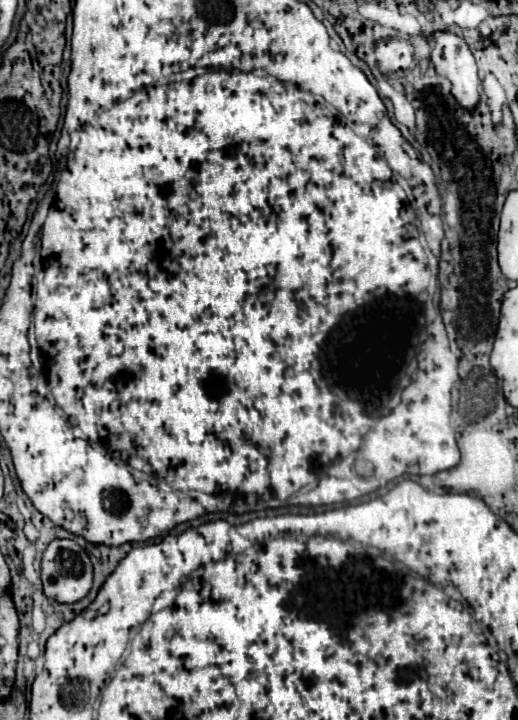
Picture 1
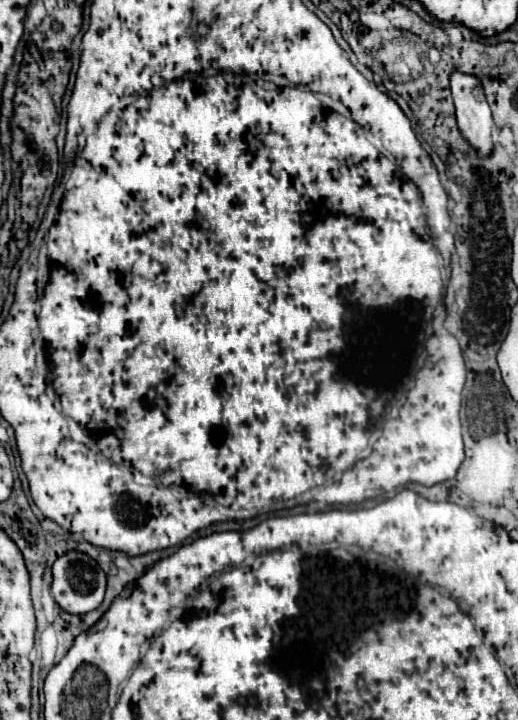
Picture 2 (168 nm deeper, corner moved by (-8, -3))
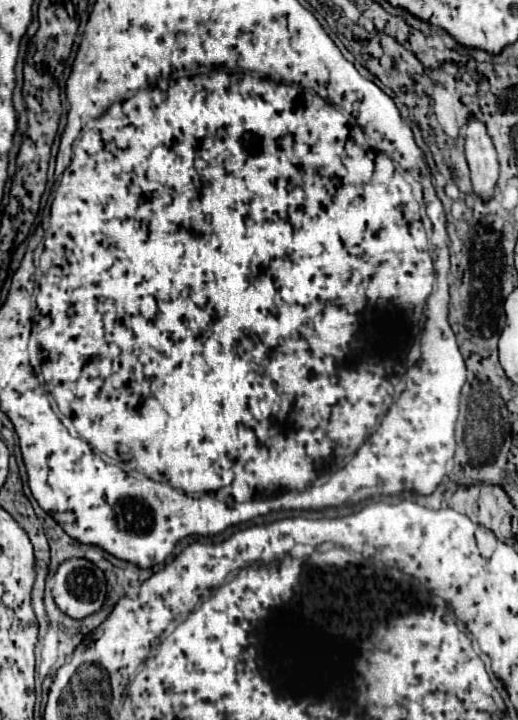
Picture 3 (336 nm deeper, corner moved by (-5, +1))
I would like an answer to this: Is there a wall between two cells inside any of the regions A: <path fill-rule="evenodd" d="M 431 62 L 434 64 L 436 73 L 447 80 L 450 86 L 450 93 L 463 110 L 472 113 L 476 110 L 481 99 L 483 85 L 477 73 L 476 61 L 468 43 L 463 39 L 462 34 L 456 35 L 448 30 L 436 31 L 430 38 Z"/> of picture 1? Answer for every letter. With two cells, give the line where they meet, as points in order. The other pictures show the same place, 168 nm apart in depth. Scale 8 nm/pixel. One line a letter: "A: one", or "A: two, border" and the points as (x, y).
A: one

